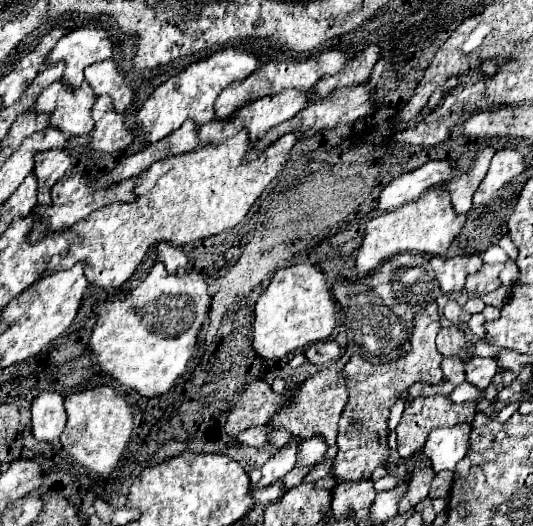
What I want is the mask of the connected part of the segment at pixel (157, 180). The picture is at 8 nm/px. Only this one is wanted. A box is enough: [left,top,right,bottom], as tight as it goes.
[58,130,301,288]

